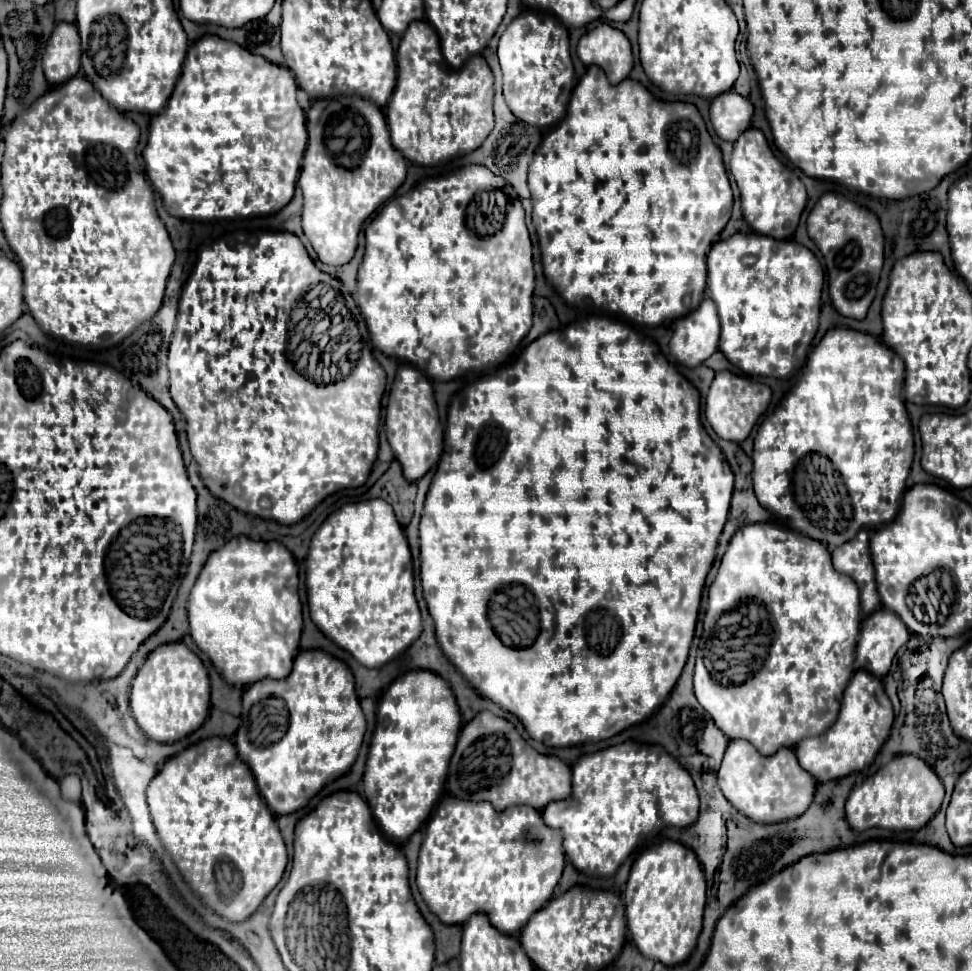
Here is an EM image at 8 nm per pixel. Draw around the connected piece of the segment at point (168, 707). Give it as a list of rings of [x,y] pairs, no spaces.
[[[183,642],[155,648],[131,680],[129,706],[149,740],[175,742],[195,732],[209,714],[209,676],[203,662]]]

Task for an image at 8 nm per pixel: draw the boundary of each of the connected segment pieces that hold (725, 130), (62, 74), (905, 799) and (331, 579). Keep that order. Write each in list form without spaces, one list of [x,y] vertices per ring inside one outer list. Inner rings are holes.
[[[729,90],[711,102],[711,124],[721,140],[735,142],[743,134],[753,116],[753,104],[741,94]]]
[[[59,22],[47,42],[43,54],[43,72],[47,80],[57,86],[73,78],[81,68],[81,42],[77,26],[69,22]]]
[[[911,754],[895,756],[877,774],[865,778],[861,786],[855,786],[851,790],[845,804],[847,822],[857,832],[869,828],[889,828],[897,832],[919,830],[937,814],[943,796],[945,796],[943,782],[921,758],[915,758]]]
[[[385,500],[342,506],[315,532],[307,554],[307,600],[317,628],[367,668],[381,668],[403,654],[421,634],[421,612],[413,590],[413,564],[403,528]]]

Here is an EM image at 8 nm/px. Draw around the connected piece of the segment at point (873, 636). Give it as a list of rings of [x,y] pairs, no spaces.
[[[879,608],[875,610],[873,614],[869,614],[865,620],[863,620],[863,628],[861,628],[861,638],[857,642],[857,664],[867,670],[869,674],[873,676],[879,676],[883,678],[889,668],[891,668],[891,662],[897,654],[897,650],[909,640],[909,630],[907,626],[903,626],[901,618],[897,614],[893,614],[891,610],[887,608]]]

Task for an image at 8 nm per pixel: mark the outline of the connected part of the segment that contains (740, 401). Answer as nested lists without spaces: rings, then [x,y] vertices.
[[[723,370],[723,372],[715,374],[715,380],[709,388],[707,404],[705,404],[705,416],[707,416],[711,428],[717,432],[719,438],[731,440],[731,442],[743,442],[751,434],[755,422],[767,410],[770,402],[771,388],[769,386]]]

